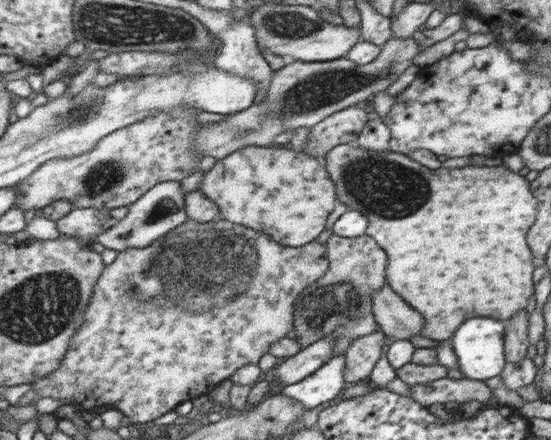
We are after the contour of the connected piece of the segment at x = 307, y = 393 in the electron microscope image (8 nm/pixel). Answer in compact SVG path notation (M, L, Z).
M343 355L329 358L317 371L297 383L286 386L282 393L301 403L305 410L331 401L340 396L347 386L343 377L345 364L346 357Z

